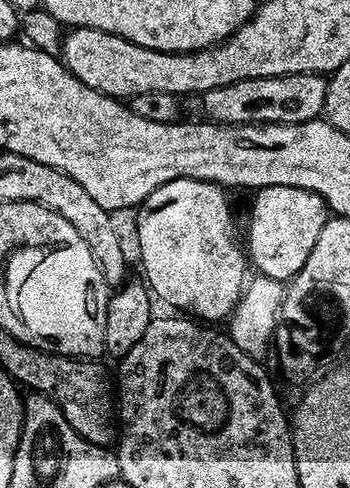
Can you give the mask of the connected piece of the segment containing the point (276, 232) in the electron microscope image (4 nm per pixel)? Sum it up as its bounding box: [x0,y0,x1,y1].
[249,186,331,282]

